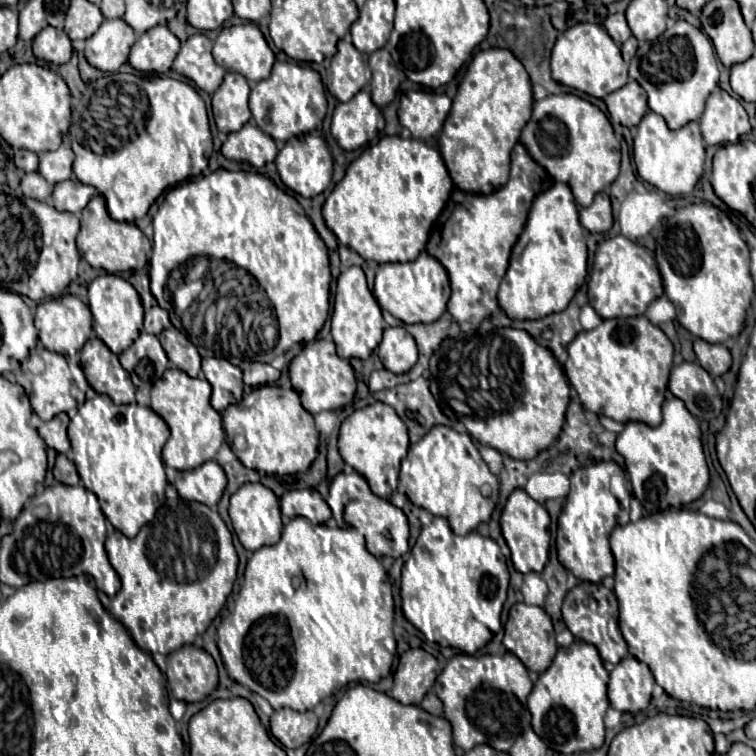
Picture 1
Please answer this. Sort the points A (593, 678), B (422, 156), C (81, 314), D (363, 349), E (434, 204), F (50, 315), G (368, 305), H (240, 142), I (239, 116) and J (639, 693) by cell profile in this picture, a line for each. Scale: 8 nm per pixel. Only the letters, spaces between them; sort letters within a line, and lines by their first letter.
A
B E
C F
D G
H
I
J

